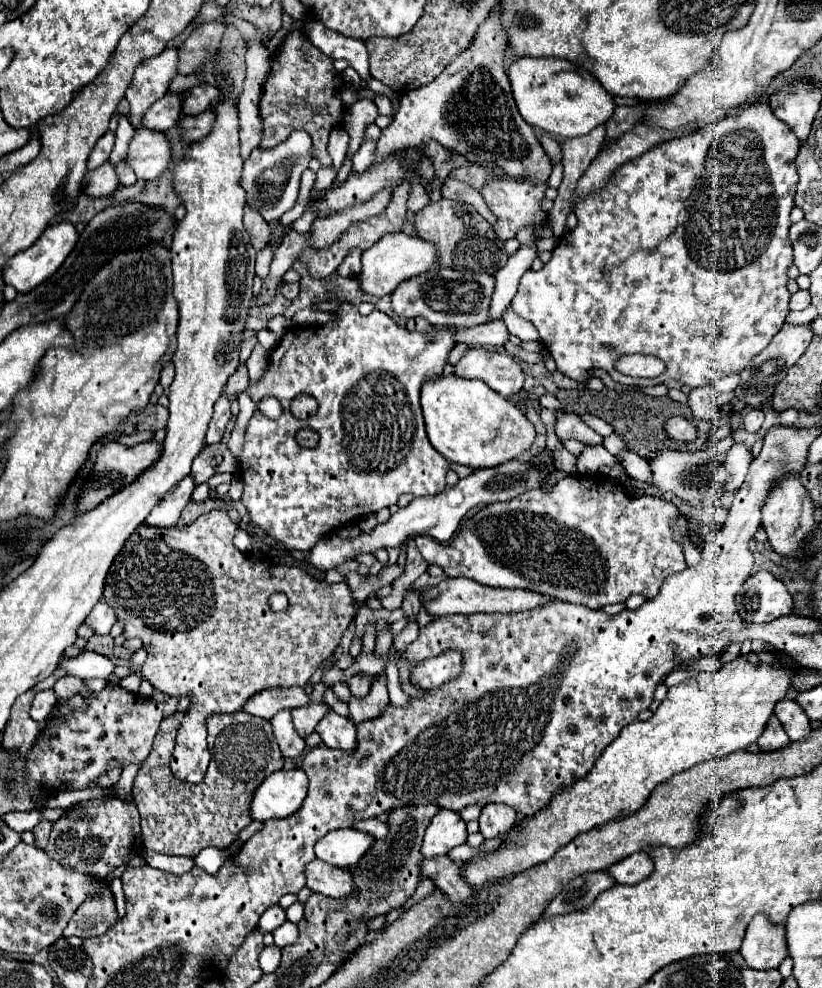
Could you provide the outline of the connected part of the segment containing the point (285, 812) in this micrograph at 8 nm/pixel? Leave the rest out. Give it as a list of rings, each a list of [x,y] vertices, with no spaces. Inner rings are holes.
[[[302,769],[276,771],[264,779],[250,803],[252,821],[280,819],[296,813],[306,797],[308,779]]]

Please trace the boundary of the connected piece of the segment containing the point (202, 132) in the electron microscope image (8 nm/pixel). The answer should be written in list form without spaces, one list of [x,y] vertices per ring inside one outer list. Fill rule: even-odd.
[[[210,109],[200,115],[186,115],[180,119],[182,137],[188,141],[200,141],[210,133],[210,127],[214,121],[216,121],[216,111],[210,113]]]

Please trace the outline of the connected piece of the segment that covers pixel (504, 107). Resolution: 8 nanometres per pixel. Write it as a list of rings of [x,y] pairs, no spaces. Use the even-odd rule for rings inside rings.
[[[498,3],[494,11],[488,15],[488,19],[478,27],[478,33],[466,51],[454,57],[452,63],[432,83],[402,95],[398,113],[394,115],[392,123],[382,131],[382,137],[376,145],[376,159],[378,155],[386,155],[386,151],[396,151],[398,147],[410,147],[410,145],[426,147],[426,141],[432,139],[438,141],[442,147],[450,147],[450,151],[458,151],[472,163],[490,161],[496,163],[514,179],[524,179],[534,185],[546,183],[552,171],[552,163],[546,157],[542,145],[538,143],[534,129],[518,113],[508,75],[504,71],[506,47],[508,47],[508,35],[506,35],[506,27],[502,25],[502,7]]]

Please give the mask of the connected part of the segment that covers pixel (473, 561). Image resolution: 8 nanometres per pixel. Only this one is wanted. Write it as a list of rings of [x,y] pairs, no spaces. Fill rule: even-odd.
[[[564,477],[556,483],[540,483],[538,487],[534,489],[528,489],[524,491],[522,495],[510,499],[510,501],[498,501],[498,503],[490,503],[486,505],[484,509],[480,509],[476,515],[472,515],[470,519],[466,519],[460,529],[454,533],[452,539],[448,539],[446,543],[442,541],[436,541],[436,539],[430,539],[430,537],[418,537],[416,539],[416,545],[418,545],[418,551],[422,553],[424,561],[428,565],[438,565],[444,569],[444,573],[448,577],[468,577],[472,581],[478,581],[486,587],[500,587],[500,589],[526,589],[526,591],[534,591],[534,593],[540,593],[540,595],[546,595],[546,597],[552,597],[552,599],[560,599],[560,601],[568,601],[568,603],[578,603],[578,605],[584,605],[588,609],[602,609],[604,605],[612,605],[612,603],[622,603],[626,601],[632,593],[640,593],[644,595],[646,599],[652,599],[658,595],[662,583],[666,581],[666,577],[674,575],[674,573],[680,573],[684,571],[688,565],[684,561],[684,547],[682,543],[678,543],[674,539],[674,531],[672,531],[672,521],[676,521],[680,517],[680,511],[674,503],[662,499],[662,497],[654,497],[654,495],[642,495],[642,497],[630,497],[624,487],[616,481],[612,481],[610,477]]]

